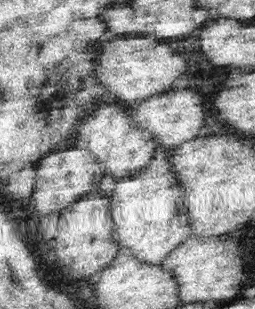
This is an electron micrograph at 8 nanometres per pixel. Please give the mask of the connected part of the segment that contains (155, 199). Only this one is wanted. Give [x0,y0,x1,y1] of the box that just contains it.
[111,147,191,267]

